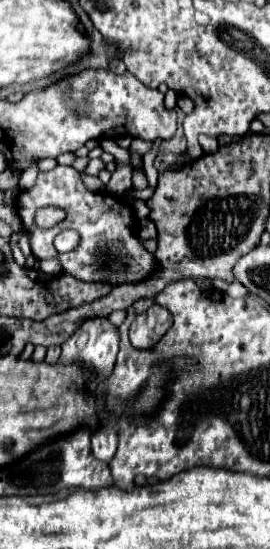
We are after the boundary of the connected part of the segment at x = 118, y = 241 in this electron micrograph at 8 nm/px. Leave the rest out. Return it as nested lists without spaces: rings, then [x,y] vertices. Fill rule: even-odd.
[[[56,167],[46,173],[38,173],[38,181],[30,191],[18,195],[18,215],[32,235],[32,253],[36,259],[58,257],[62,261],[64,273],[76,275],[84,281],[108,281],[112,285],[120,283],[138,283],[152,275],[158,269],[158,263],[152,253],[148,253],[136,237],[134,231],[134,213],[124,197],[112,193],[94,193],[88,191],[80,179],[80,173],[74,167]],[[42,207],[60,207],[66,211],[66,219],[52,229],[40,229],[34,223],[34,213]],[[74,229],[80,233],[82,243],[70,253],[58,253],[54,249],[54,237],[64,231]]]

